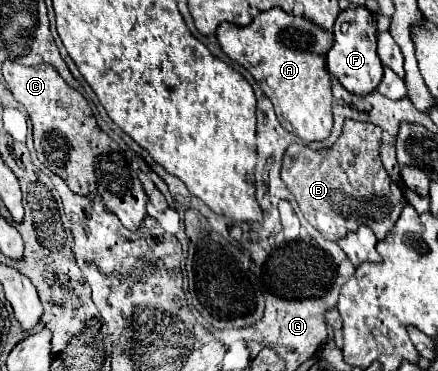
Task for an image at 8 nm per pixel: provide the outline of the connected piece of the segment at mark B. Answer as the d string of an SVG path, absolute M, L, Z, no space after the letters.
M346 120L340 138L322 150L290 144L282 158L282 182L294 194L304 218L328 240L340 240L360 224L368 224L378 240L396 224L406 200L402 188L388 176L382 160L382 130L370 122Z

